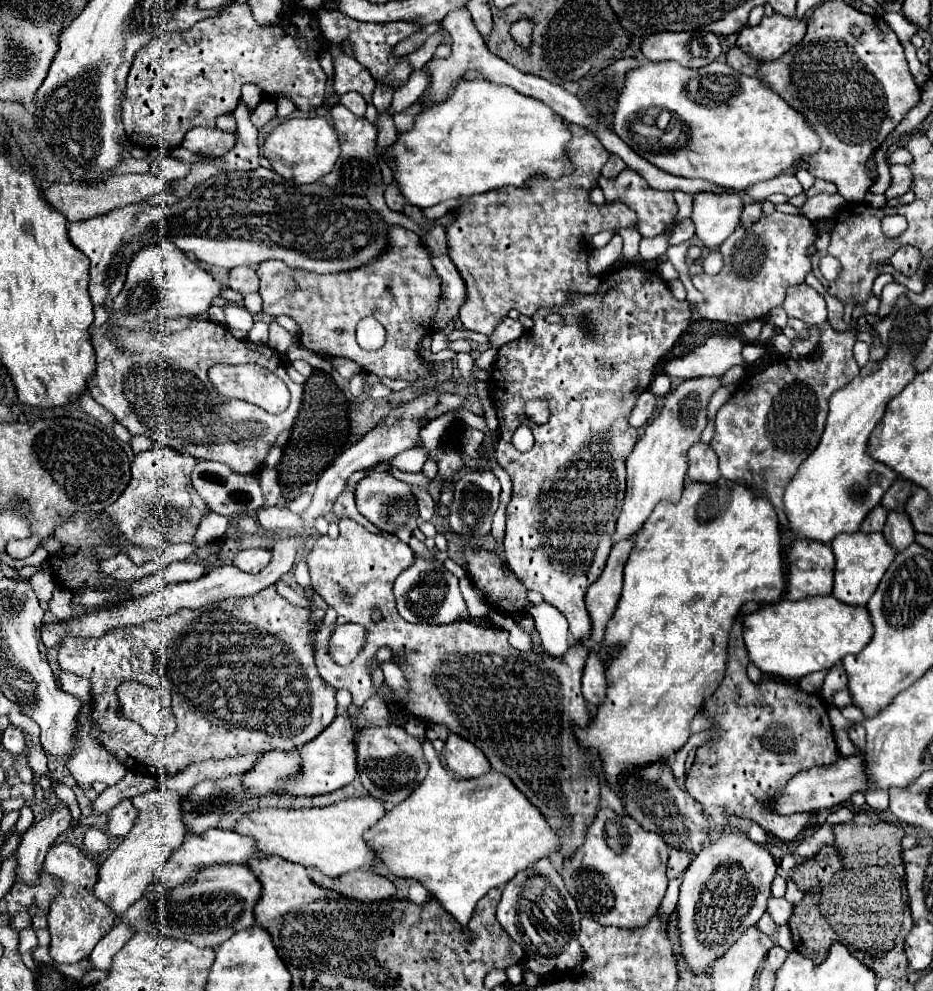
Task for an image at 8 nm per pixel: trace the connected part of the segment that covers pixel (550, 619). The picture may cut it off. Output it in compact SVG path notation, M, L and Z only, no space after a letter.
M547 601L529 607L529 615L535 619L543 651L547 655L563 657L563 653L569 649L569 629L565 617L557 613L557 609L553 609Z

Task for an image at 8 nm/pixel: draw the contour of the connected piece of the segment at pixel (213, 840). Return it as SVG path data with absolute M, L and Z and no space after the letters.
M209 829L203 835L195 837L187 837L183 841L183 845L155 871L155 879L161 881L165 887L173 889L177 887L195 867L203 867L203 865L247 865L251 857L257 857L257 841L253 841L253 837L245 837L237 831L223 831L223 829Z

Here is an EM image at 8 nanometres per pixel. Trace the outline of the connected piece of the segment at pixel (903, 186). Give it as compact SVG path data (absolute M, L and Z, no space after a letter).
M891 165L889 169L891 169L891 185L885 195L887 199L893 199L911 189L911 171L907 169L907 165Z

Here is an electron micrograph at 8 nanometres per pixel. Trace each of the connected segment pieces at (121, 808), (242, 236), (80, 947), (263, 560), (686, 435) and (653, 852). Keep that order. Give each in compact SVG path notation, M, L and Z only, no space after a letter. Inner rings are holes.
M129 799L121 801L117 807L113 807L107 813L107 831L113 837L127 837L137 821L137 809Z
M259 167L255 171L219 173L217 177L211 177L209 181L203 181L199 187L195 187L191 195L187 195L177 205L155 207L149 203L137 203L113 209L107 215L87 219L85 223L71 223L69 239L91 261L89 297L93 305L105 305L121 293L131 257L141 247L165 239L175 243L181 251L197 257L199 261L225 269L233 269L239 265L257 265L265 259L279 259L285 261L289 267L317 273L335 273L361 267L377 257L387 245L387 223L369 207L367 199L339 195L323 183L297 185L293 181L285 181L269 169Z
M59 843L51 847L45 857L43 869L49 875L59 877L63 881L63 891L51 903L51 909L47 915L49 919L47 927L51 931L51 957L57 963L73 965L91 955L97 941L113 927L115 915L109 911L109 907L105 907L105 903L97 901L93 895L93 885L97 883L99 865L93 859L85 857L75 845Z
M247 549L239 551L233 565L247 573L259 573L267 563L271 561L271 551L269 549Z
M721 377L685 379L665 395L661 411L649 421L645 433L639 437L631 455L627 457L627 493L623 511L617 519L613 541L621 541L631 533L637 533L661 499L677 501L681 497L689 467L687 451L693 443L701 439L701 431L705 429L707 423L709 399L719 387Z
M601 807L593 825L585 833L585 843L563 861L559 873L585 917L601 925L635 929L647 925L663 901L669 881L665 875L667 853L669 845L665 845L659 835L641 829L637 821L627 815L617 815L615 811ZM609 821L621 825L621 833L615 835L617 853L607 841L609 833L605 833L605 825Z

